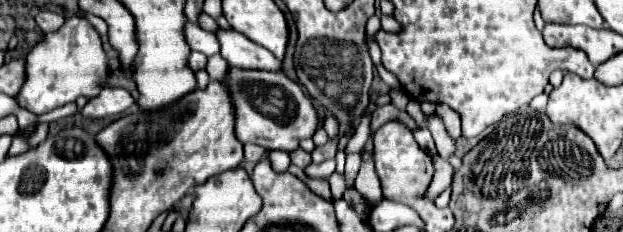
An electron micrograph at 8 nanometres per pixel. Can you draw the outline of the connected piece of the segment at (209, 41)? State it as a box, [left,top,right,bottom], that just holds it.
[185,22,219,56]

